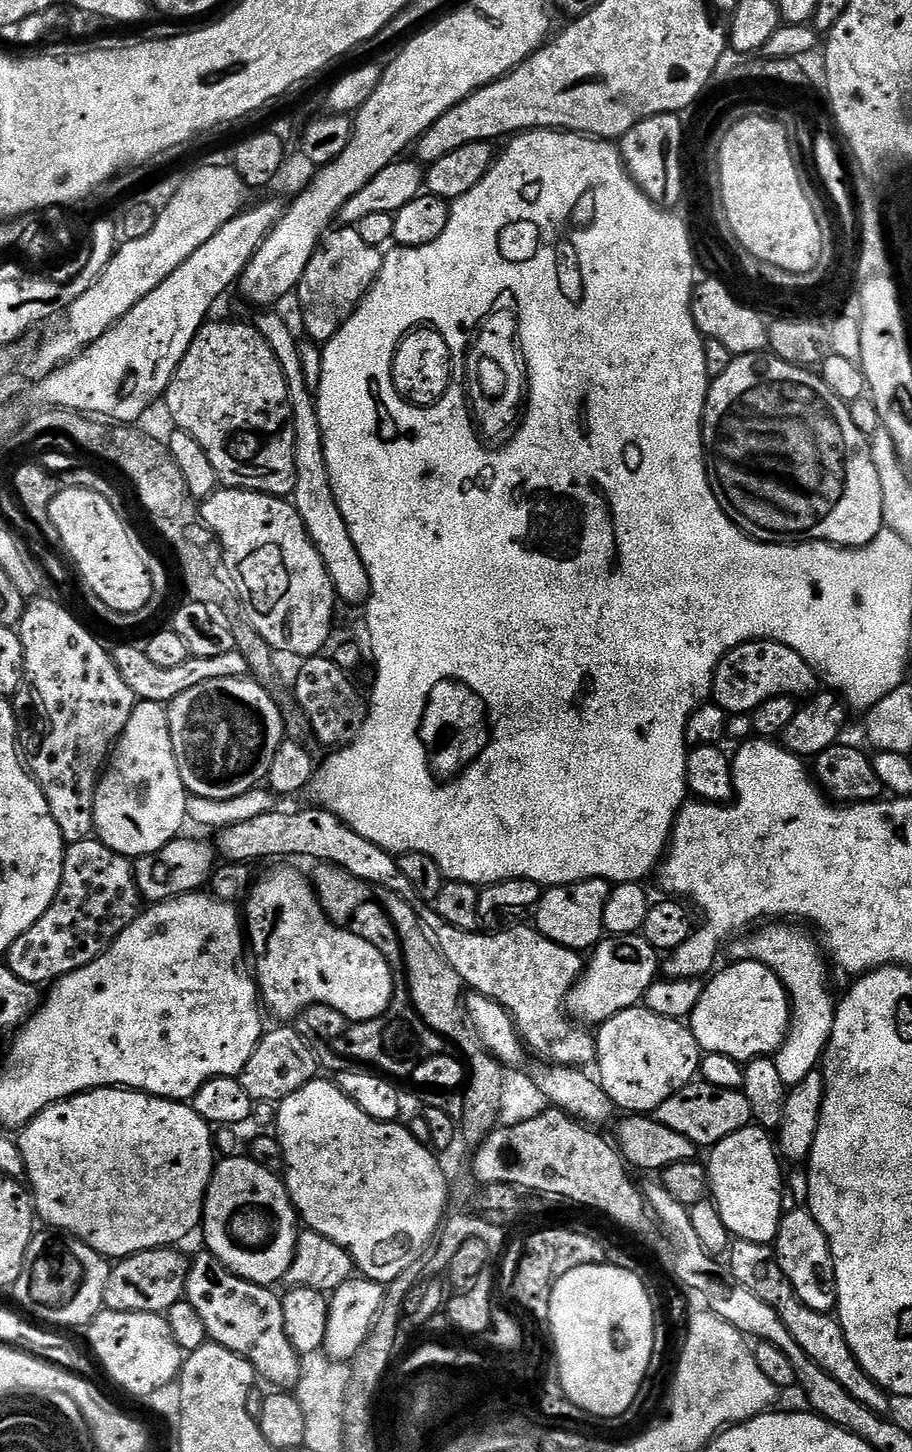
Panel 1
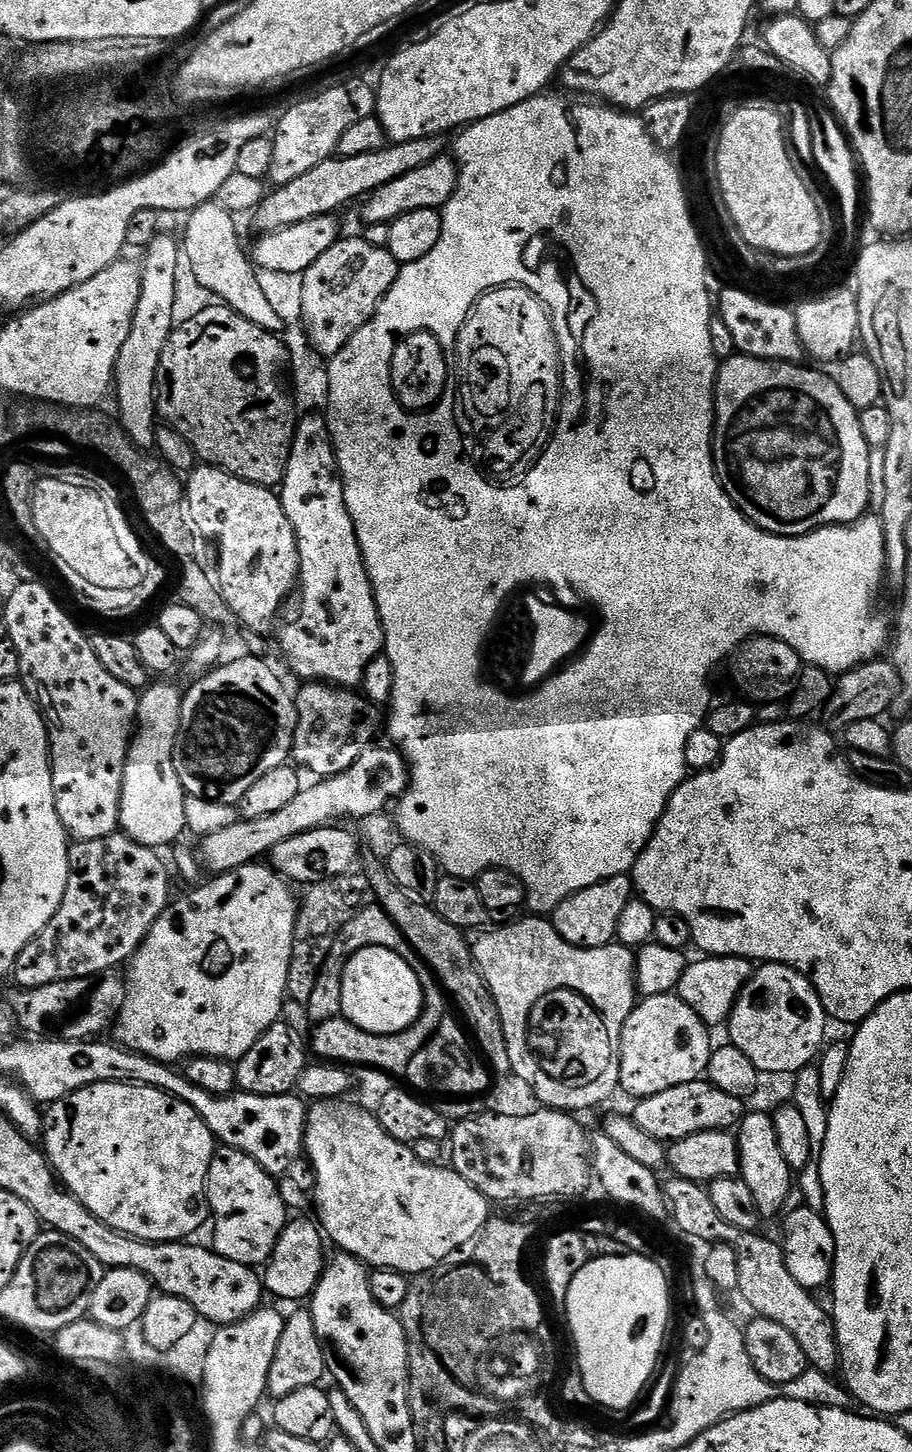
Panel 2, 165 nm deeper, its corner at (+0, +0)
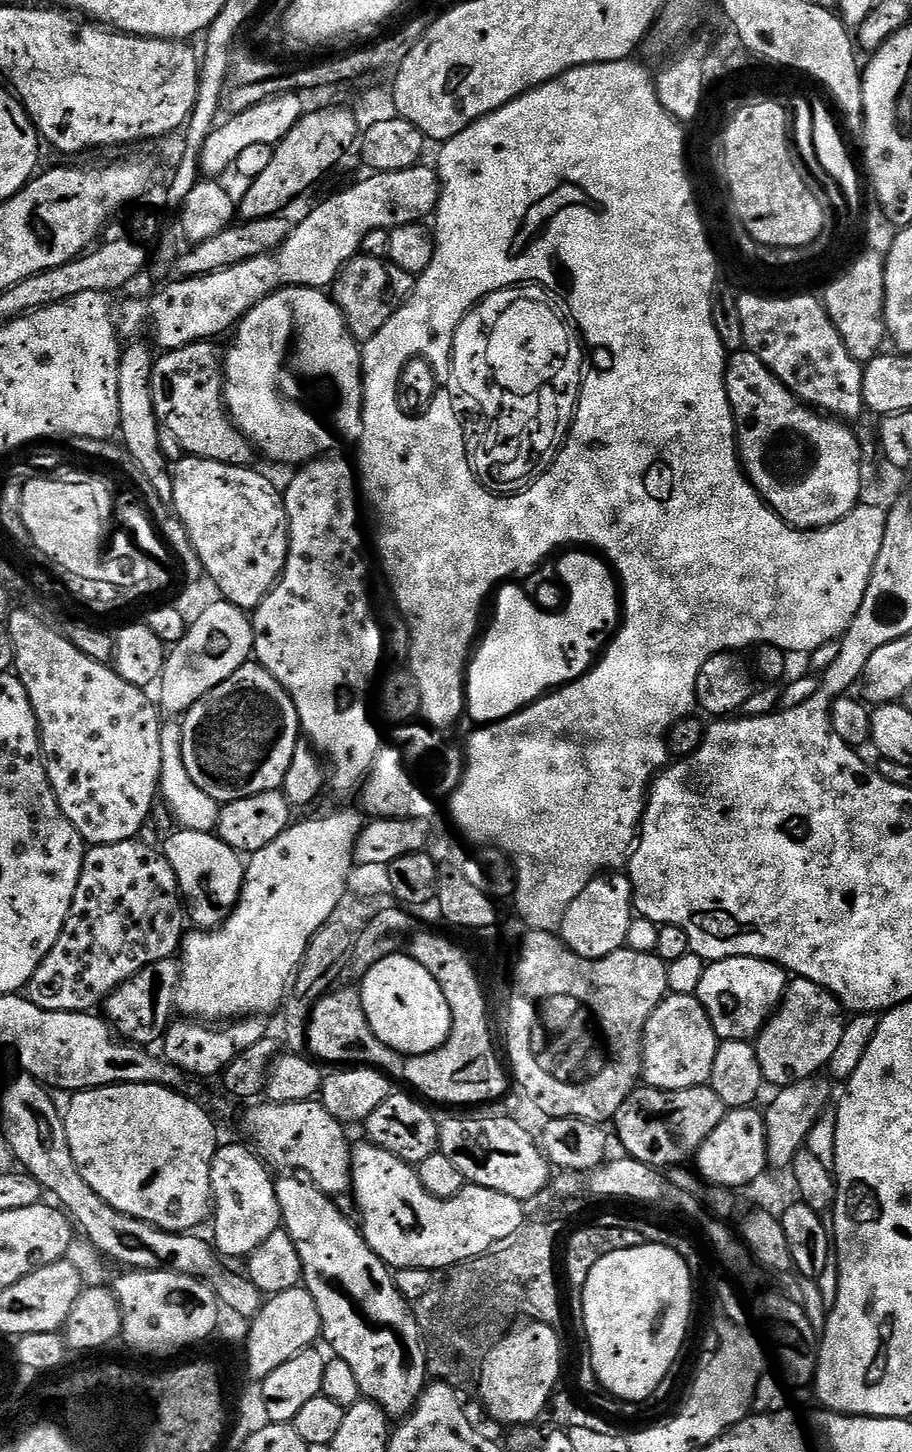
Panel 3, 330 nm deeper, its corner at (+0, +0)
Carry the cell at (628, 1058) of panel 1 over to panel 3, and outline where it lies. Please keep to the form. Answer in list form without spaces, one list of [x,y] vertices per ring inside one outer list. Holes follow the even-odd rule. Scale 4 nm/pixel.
[[[665,996],[644,1027],[643,1083],[663,1092],[705,1087],[712,1078],[717,1043],[714,1026],[696,996]]]

